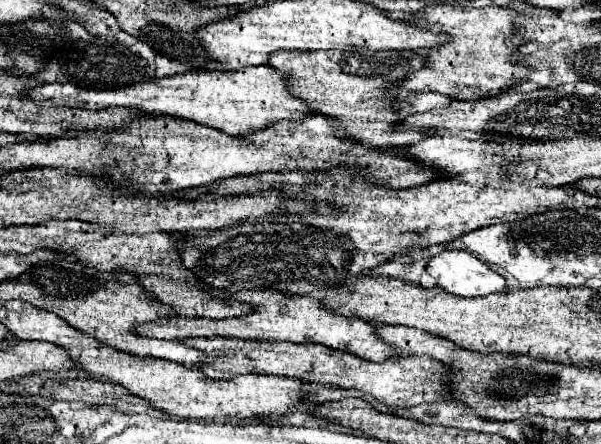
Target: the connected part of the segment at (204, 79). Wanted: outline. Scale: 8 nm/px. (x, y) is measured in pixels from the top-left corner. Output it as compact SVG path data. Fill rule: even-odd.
M258 65L246 67L244 71L188 71L184 75L172 75L164 79L152 79L134 83L130 87L116 89L80 89L74 83L44 83L28 91L32 101L52 101L54 105L80 107L80 109L102 109L110 105L134 109L146 115L170 115L188 119L194 123L208 123L208 127L220 129L228 135L246 135L268 127L272 121L292 119L300 121L308 117L308 109L302 101L292 97L286 89L284 77L272 67Z

